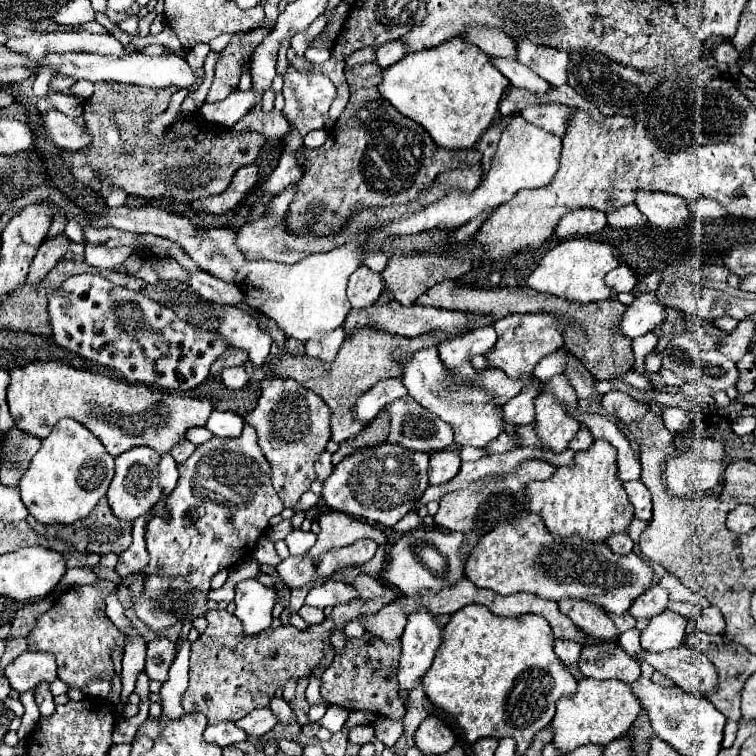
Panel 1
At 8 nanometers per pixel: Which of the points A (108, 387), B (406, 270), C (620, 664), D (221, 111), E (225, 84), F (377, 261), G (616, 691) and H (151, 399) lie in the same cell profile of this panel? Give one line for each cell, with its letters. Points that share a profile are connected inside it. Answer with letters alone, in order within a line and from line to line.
A H
B
C
D
E
F
G

